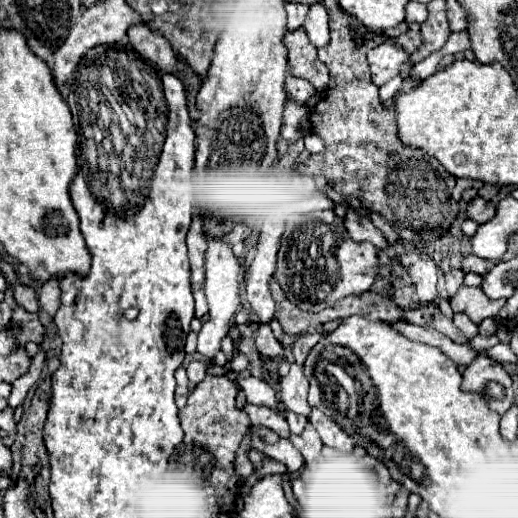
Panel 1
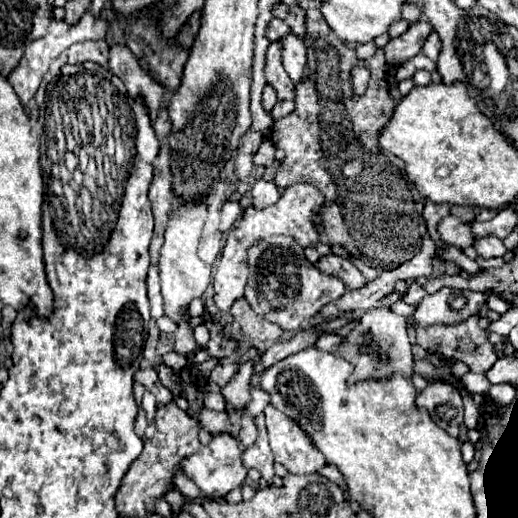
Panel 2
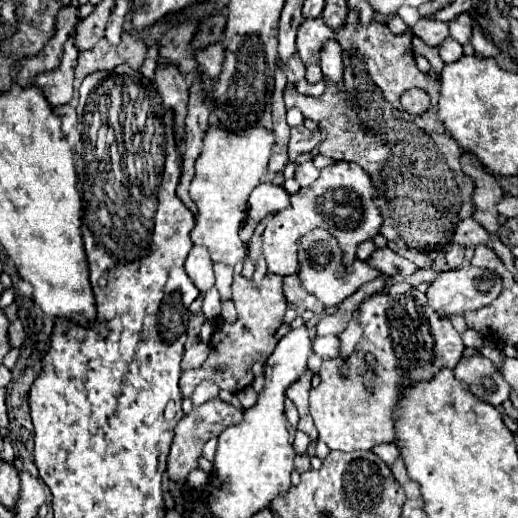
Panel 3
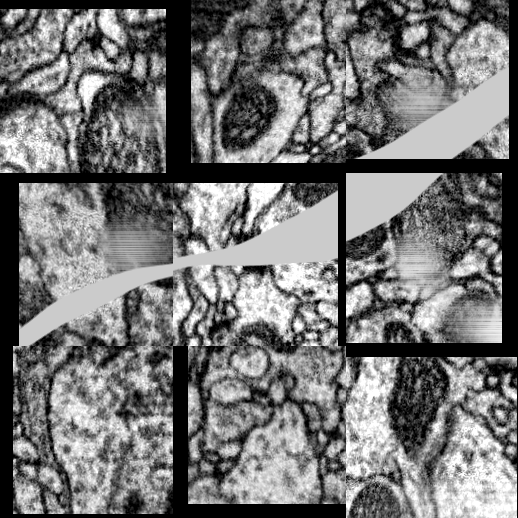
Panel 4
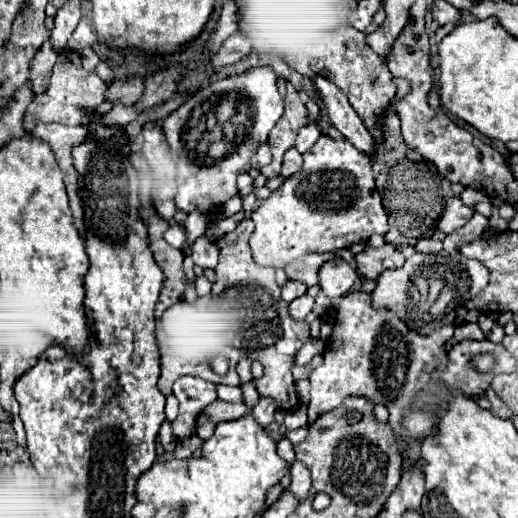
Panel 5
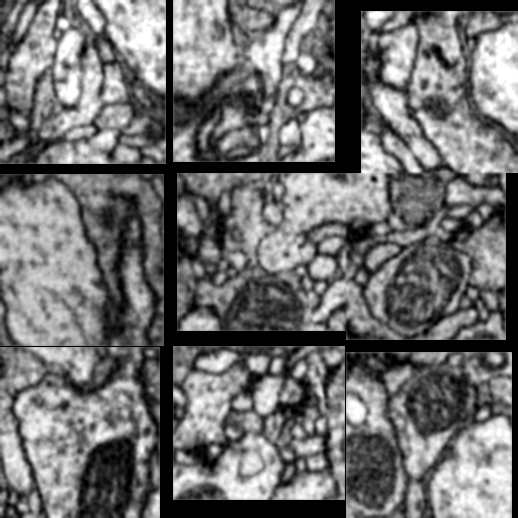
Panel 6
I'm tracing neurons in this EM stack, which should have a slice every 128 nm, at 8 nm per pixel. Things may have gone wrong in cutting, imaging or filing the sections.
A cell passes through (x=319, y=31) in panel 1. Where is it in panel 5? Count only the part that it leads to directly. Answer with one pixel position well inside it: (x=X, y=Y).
(x=342, y=114)

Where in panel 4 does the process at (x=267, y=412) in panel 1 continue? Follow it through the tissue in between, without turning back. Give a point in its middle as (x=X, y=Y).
(x=277, y=393)

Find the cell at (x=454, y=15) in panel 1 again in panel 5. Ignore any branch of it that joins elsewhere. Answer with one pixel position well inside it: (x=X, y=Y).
(x=441, y=11)

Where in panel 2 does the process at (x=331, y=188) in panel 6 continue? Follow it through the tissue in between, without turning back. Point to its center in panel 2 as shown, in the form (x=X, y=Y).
(x=296, y=214)

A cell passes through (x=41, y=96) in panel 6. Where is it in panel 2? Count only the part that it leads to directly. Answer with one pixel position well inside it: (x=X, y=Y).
(x=76, y=6)

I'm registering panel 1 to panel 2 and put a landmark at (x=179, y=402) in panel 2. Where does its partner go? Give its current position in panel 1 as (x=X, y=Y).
(x=223, y=388)

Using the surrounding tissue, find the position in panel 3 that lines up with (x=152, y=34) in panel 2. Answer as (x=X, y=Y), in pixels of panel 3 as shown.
(x=181, y=22)

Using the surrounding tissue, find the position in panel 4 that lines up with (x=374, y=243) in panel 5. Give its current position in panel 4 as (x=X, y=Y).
(x=390, y=277)

